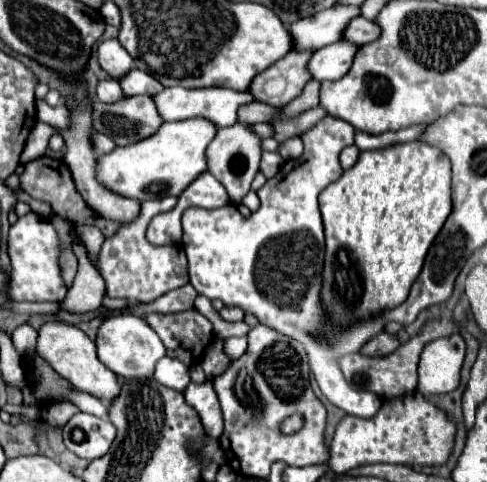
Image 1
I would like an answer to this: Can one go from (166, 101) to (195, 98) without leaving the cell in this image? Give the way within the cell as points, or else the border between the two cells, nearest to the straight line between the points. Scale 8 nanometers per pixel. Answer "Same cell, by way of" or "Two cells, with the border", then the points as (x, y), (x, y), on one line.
Same cell, by way of (183, 111)

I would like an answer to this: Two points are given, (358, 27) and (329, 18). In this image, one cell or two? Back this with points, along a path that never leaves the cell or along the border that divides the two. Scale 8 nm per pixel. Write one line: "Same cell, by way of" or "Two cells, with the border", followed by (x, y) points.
Two cells, with the border (341, 40), (341, 32), (344, 32), (345, 26), (348, 25), (348, 23), (354, 17), (359, 16)

